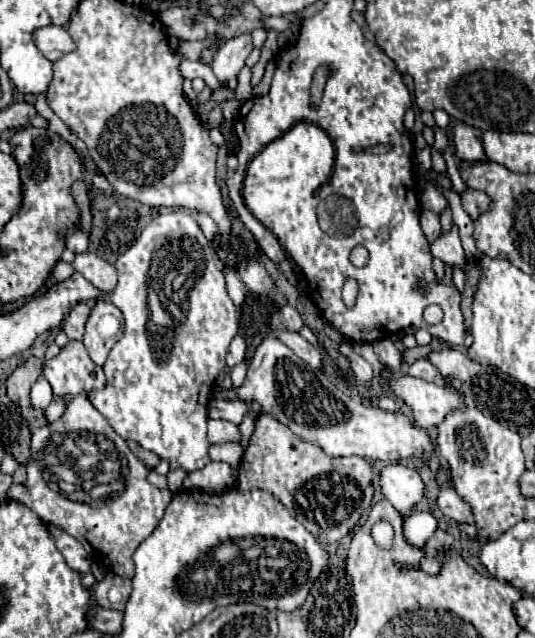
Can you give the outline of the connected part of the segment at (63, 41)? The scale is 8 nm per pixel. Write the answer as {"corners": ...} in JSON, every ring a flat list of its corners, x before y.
{"corners":[[63,26,39,28,33,32,33,40,35,40,35,46,39,48,39,52,51,62,55,62,75,50,75,42,69,36,67,28,63,28]]}

